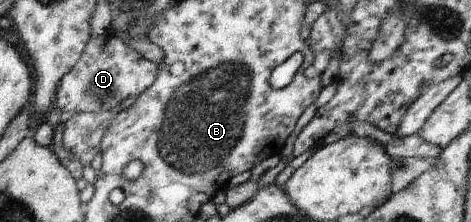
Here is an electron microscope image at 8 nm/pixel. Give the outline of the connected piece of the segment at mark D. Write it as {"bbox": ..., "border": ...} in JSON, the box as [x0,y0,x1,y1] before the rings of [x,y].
{"bbox":[52,30,160,180],"border":[[[109,30],[107,34],[100,34],[100,36],[91,34],[82,58],[59,83],[54,104],[54,107],[59,108],[62,114],[60,122],[54,127],[55,136],[52,150],[66,166],[66,169],[70,170],[74,178],[78,180],[84,178],[84,172],[78,156],[74,156],[70,150],[66,150],[64,147],[66,122],[76,114],[86,112],[102,114],[102,112],[115,111],[120,107],[120,102],[124,98],[138,97],[149,90],[157,82],[159,70],[160,65],[150,62],[142,54],[127,46],[115,31]]]}

